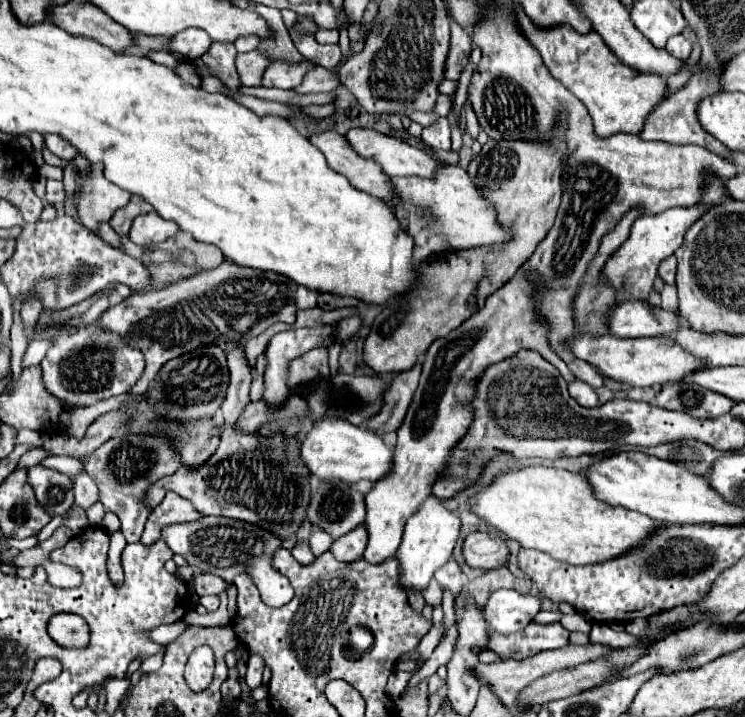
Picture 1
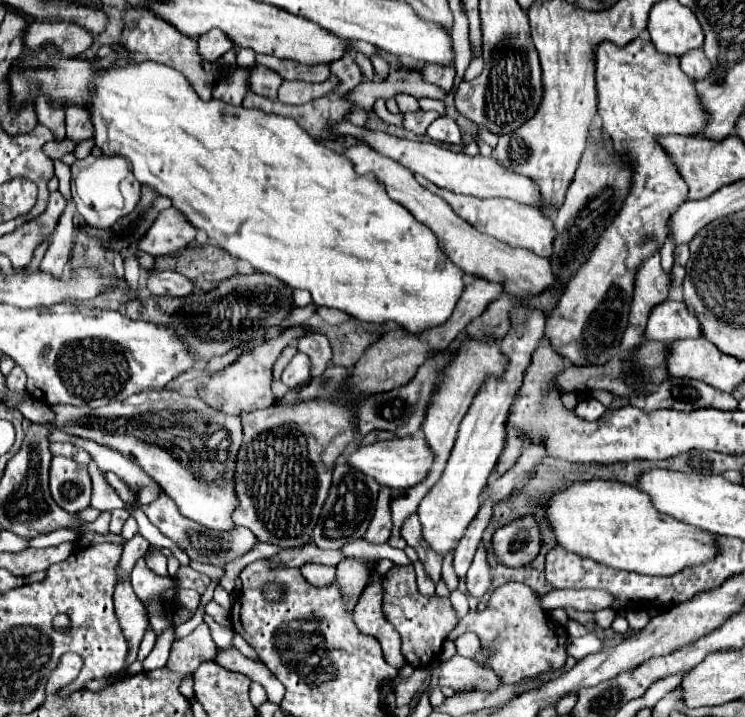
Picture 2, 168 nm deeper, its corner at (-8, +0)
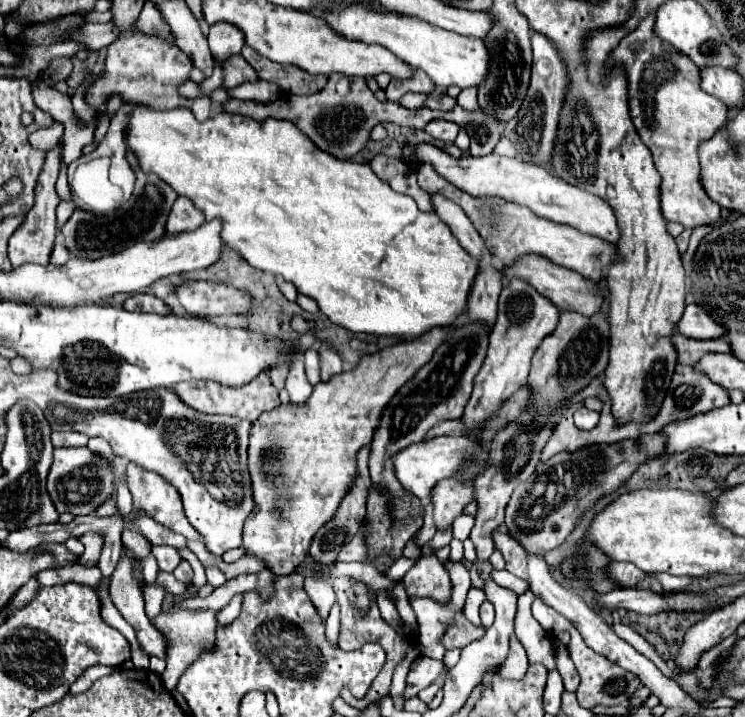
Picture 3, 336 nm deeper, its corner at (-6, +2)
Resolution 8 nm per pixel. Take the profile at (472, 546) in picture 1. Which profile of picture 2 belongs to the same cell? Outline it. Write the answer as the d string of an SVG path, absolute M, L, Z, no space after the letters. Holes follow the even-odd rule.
M520 515L512 523L500 527L492 537L494 553L506 567L522 567L536 559L542 547L538 523L532 515Z

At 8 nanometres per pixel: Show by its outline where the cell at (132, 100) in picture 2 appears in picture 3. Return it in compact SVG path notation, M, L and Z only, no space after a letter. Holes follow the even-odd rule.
M134 103L134 111L128 115L128 125L124 133L124 143L138 157L140 169L144 173L154 173L162 181L166 181L170 187L176 189L178 195L184 195L192 199L192 203L204 213L206 221L220 219L222 221L222 241L230 249L238 251L252 267L274 273L284 277L284 281L290 281L296 285L298 293L312 297L320 311L336 325L342 325L354 333L372 333L372 335L396 335L396 337L406 337L414 339L420 337L422 333L430 331L432 327L448 327L456 323L456 317L464 311L466 307L466 297L472 285L472 279L478 271L478 261L472 259L456 241L456 237L446 229L446 223L442 223L436 215L424 213L416 207L416 203L402 193L396 193L376 177L376 173L366 165L366 163L354 163L354 161L340 161L336 157L330 157L330 153L324 153L318 149L310 137L306 137L296 125L290 125L290 121L254 121L252 117L246 115L234 115L234 113L218 113L216 117L208 117L204 123L196 121L190 109L186 107L176 107L176 109L166 109L166 111L156 111L148 105Z

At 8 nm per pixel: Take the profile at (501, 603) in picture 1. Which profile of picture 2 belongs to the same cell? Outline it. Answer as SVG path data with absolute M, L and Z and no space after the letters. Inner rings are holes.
M576 589L576 591L552 591L540 595L540 605L544 611L552 609L576 609L576 611L600 611L616 603L616 597L604 589Z

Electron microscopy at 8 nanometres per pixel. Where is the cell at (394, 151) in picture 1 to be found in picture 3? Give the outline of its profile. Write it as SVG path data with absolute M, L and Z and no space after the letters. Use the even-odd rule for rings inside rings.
M418 143L412 147L414 147L414 159L418 163L432 165L434 171L438 171L438 175L442 179L450 181L454 187L470 193L472 197L500 197L500 199L524 205L540 217L546 217L556 223L568 223L568 225L580 229L582 233L596 235L608 243L618 241L616 215L604 199L562 181L560 177L552 175L548 169L544 169L540 165L528 165L520 159L500 157L494 153L484 155L484 157L464 155L464 157L456 159L432 143Z

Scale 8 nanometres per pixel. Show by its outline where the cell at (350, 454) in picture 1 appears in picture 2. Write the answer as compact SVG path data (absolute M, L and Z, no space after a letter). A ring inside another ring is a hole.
M424 435L380 441L374 445L358 447L348 455L348 461L354 467L364 471L366 475L372 475L380 485L394 487L394 491L408 491L410 487L416 487L418 483L422 483L430 473L432 459L434 459L434 453L432 453L430 445L426 443Z

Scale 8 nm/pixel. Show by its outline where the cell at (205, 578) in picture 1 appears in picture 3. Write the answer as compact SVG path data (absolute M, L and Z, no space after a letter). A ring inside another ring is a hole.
M182 559L180 561L180 565L174 569L174 573L172 573L178 581L182 581L182 583L186 583L186 585L190 585L192 583L192 577L194 577L194 571L192 571L192 567L190 567L190 563L186 561L186 559Z

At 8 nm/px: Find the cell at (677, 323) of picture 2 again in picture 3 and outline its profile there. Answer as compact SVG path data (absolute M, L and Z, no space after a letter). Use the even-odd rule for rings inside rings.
M690 303L686 305L684 315L676 325L676 333L694 339L718 339L722 337L724 329L722 325L712 321L712 317L708 317L708 313L700 305Z

